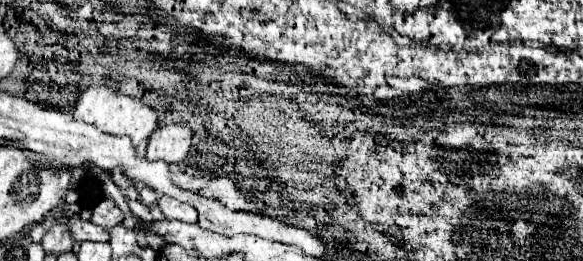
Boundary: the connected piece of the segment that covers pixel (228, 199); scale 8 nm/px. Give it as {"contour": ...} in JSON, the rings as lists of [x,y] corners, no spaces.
{"contour":[[[227,177],[209,179],[207,187],[199,189],[197,193],[219,199],[223,205],[227,205],[231,209],[247,209],[251,213],[267,215],[265,213],[265,207],[267,207],[265,203],[255,199],[255,195],[243,195],[243,191],[239,191],[239,187],[235,183],[231,183],[231,179],[227,179]]]}

